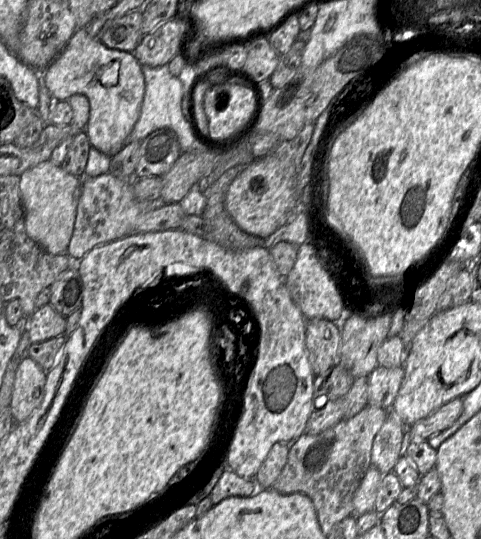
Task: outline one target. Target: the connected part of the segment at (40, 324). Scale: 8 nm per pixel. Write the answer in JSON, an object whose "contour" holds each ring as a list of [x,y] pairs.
{"contour":[[[50,304],[35,312],[29,319],[29,338],[31,343],[40,343],[45,340],[64,334],[66,317],[58,313]]]}

